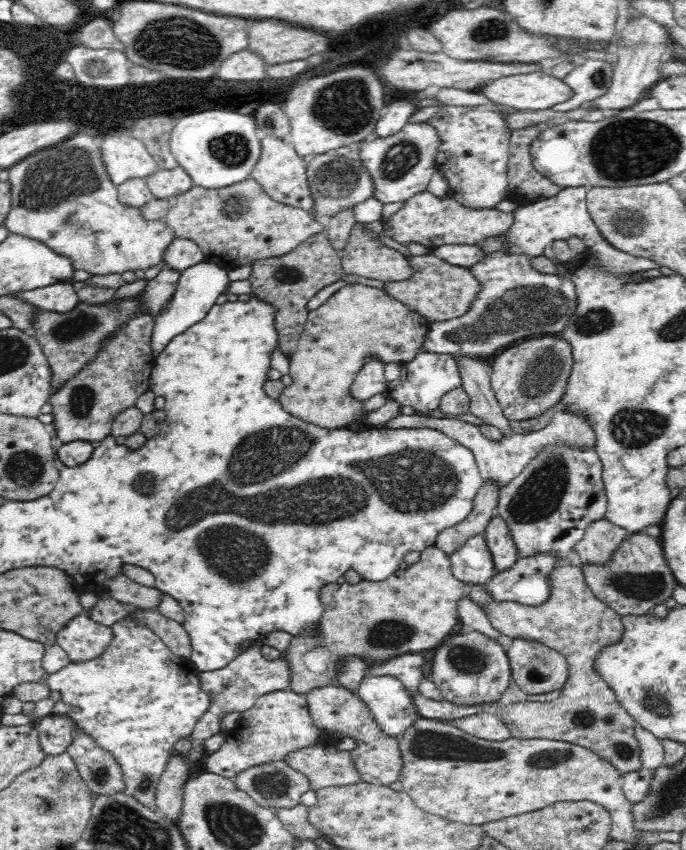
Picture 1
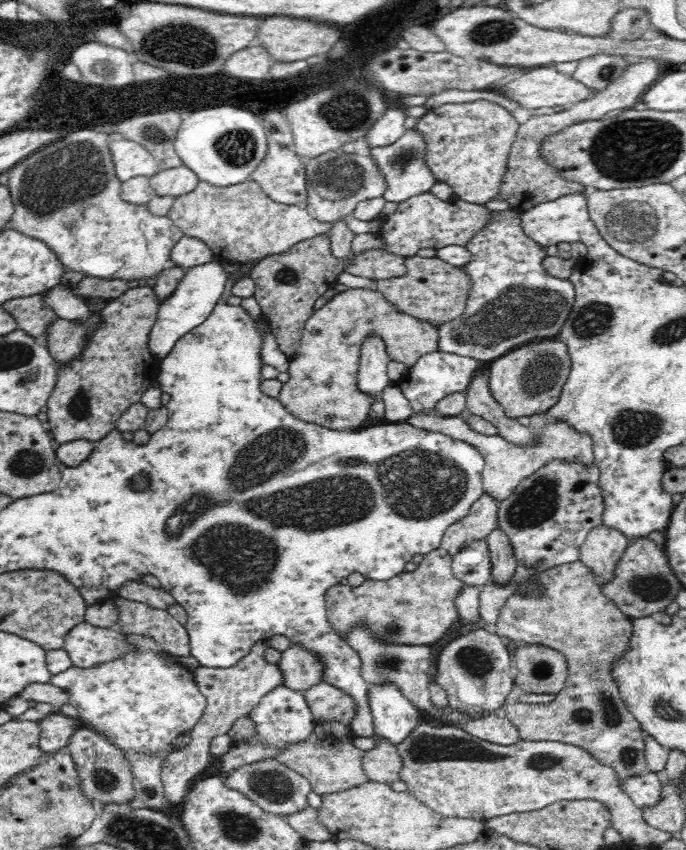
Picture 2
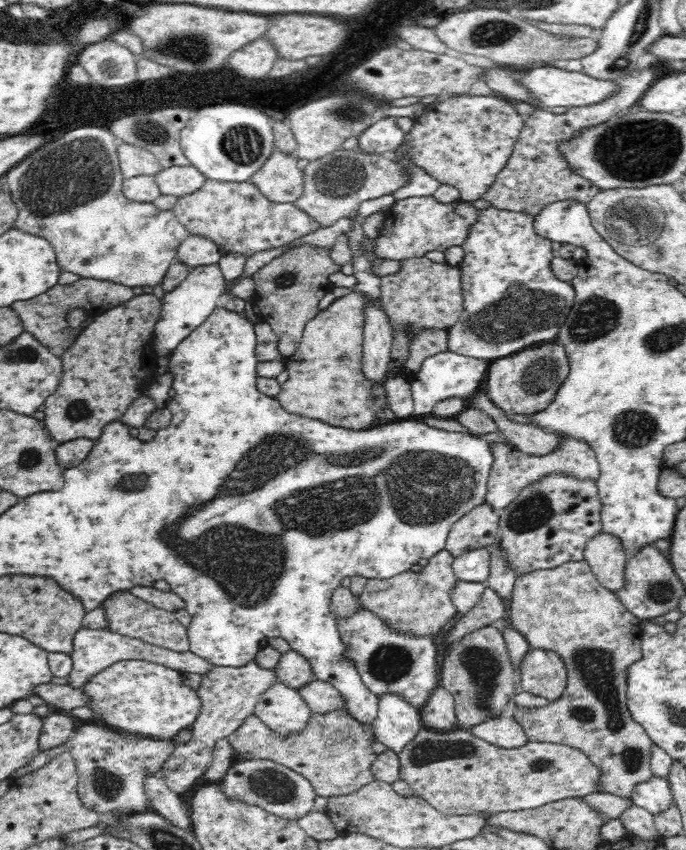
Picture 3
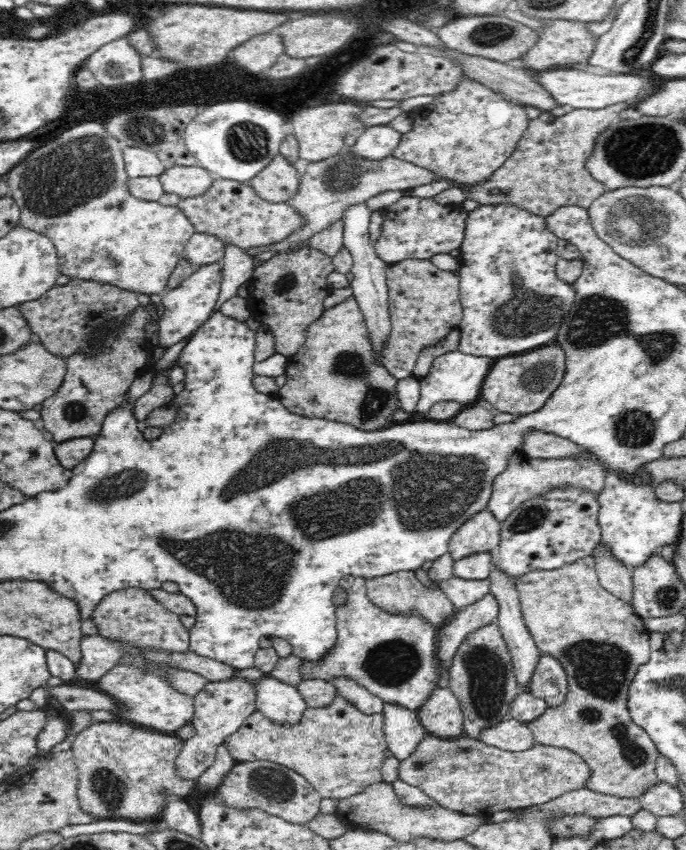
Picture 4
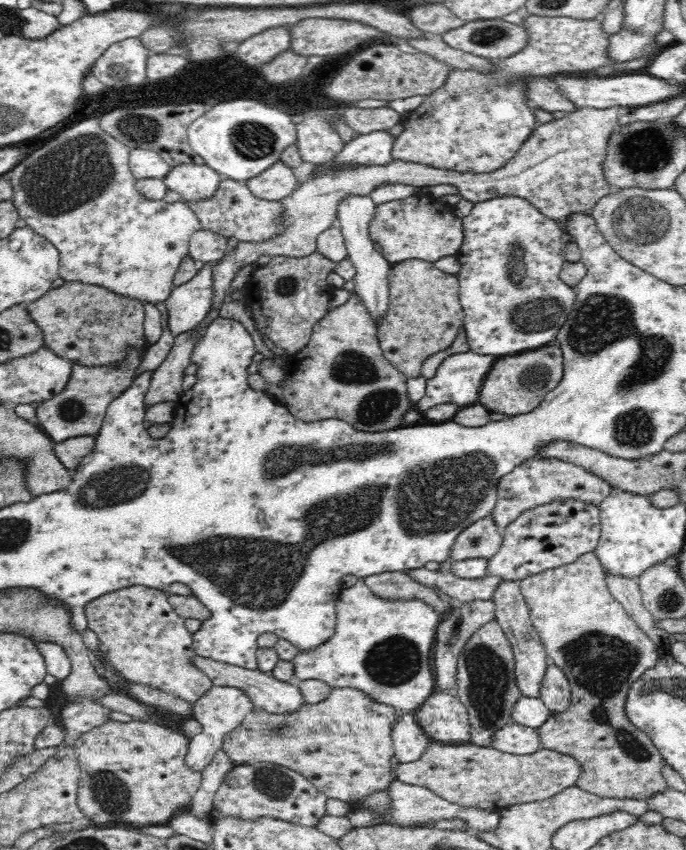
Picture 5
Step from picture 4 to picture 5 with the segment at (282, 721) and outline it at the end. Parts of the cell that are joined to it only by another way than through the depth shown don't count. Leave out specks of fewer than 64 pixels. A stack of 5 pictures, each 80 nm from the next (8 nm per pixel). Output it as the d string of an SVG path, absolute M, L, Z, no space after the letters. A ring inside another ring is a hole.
M200 656L196 658L196 666L204 674L207 674L208 678L212 679L214 685L236 687L250 697L250 701L252 701L255 707L267 710L268 712L274 712L274 714L283 714L283 712L298 710L305 702L297 683L278 680L258 668L250 670L234 665L214 662L208 658L201 658Z

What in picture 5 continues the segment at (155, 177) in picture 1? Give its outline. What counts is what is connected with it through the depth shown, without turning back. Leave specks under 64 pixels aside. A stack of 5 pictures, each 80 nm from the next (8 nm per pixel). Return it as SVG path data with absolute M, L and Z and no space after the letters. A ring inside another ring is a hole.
M206 163L179 164L165 179L166 187L176 191L182 200L193 203L212 198L223 178Z

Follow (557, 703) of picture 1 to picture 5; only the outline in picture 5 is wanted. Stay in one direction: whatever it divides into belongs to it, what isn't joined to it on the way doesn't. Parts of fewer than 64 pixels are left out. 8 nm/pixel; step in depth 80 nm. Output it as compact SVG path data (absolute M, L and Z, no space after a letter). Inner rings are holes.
M595 551L582 554L570 564L523 578L520 588L544 651L551 663L564 671L571 686L568 710L552 713L548 722L537 730L542 748L575 758L582 769L575 785L602 798L648 800L655 794L665 793L670 788L662 774L663 756L651 738L628 720L624 710L630 686L660 662L662 648L637 628L610 593L607 575Z

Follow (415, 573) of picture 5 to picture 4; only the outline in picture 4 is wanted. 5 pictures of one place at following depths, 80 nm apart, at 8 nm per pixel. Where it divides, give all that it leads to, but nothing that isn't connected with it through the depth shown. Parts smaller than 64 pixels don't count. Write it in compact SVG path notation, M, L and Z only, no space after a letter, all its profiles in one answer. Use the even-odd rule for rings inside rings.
M454 574L446 581L439 583L444 595L454 604L456 610L462 610L466 606L486 598L491 593L492 581L489 578L466 581Z

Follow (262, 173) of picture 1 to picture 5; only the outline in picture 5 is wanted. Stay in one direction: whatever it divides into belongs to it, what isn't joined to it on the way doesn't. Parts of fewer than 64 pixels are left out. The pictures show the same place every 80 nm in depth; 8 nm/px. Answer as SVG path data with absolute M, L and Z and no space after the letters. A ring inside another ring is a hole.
M281 160L275 162L263 174L250 178L244 184L256 198L276 201L290 196L299 187L293 170Z

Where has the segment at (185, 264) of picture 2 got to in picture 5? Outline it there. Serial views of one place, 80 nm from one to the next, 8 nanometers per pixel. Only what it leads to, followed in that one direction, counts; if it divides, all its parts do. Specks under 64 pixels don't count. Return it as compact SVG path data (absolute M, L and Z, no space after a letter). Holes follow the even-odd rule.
M197 230L191 236L189 255L202 262L218 261L228 253L228 239L212 230Z

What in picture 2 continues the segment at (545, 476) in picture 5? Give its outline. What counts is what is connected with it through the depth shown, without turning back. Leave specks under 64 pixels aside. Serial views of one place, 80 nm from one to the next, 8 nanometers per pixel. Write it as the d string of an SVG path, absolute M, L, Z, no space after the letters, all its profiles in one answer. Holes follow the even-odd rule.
M413 415L405 422L413 424L418 428L430 430L432 432L439 432L455 438L456 440L463 440L468 444L472 444L484 457L485 465L482 473L482 484L486 495L492 499L502 502L510 495L514 494L516 487L531 474L534 474L538 469L546 466L550 461L558 459L564 463L580 463L586 469L591 469L594 463L595 456L593 455L593 444L590 435L578 433L576 429L570 427L570 424L558 421L557 423L548 423L541 431L537 432L539 436L539 443L531 447L522 447L508 442L500 435L488 436L480 434L472 430L472 427L464 421L463 416L449 417L446 415Z

